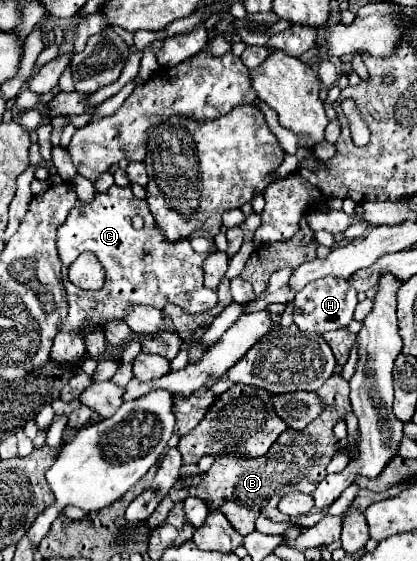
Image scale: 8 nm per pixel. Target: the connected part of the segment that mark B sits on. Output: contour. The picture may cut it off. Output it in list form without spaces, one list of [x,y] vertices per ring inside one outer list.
[[[336,373],[332,375],[324,387],[320,387],[320,399],[326,403],[326,411],[314,419],[304,431],[292,431],[286,429],[276,443],[270,447],[268,453],[272,455],[262,455],[254,459],[240,459],[234,455],[220,455],[216,457],[216,463],[212,465],[210,471],[194,477],[180,477],[172,491],[164,497],[164,503],[152,513],[152,519],[148,519],[148,537],[152,531],[166,521],[168,513],[174,509],[174,505],[184,503],[188,497],[198,497],[202,499],[208,509],[218,509],[222,511],[230,525],[236,527],[240,535],[248,535],[254,531],[254,521],[258,517],[266,517],[270,521],[288,521],[286,515],[278,511],[278,501],[290,493],[290,491],[302,491],[302,493],[314,493],[318,483],[326,477],[326,465],[328,461],[340,451],[338,449],[338,439],[334,435],[334,425],[338,421],[344,421],[344,417],[352,411],[350,399],[348,399],[348,381]]]

